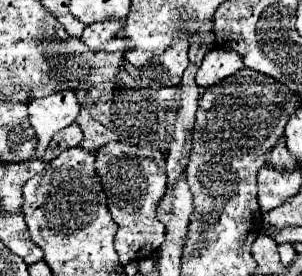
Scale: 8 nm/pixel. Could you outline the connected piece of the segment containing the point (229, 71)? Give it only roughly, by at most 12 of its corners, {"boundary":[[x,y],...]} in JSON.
{"boundary":[[222,48],[206,54],[198,86],[214,86],[242,68],[240,56]]}

